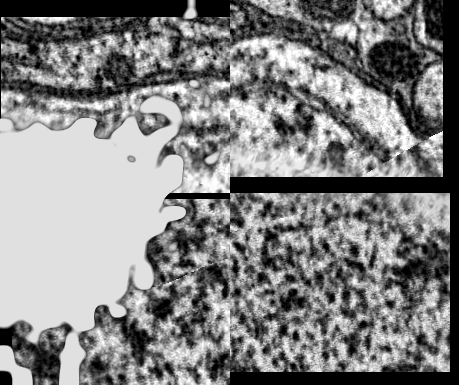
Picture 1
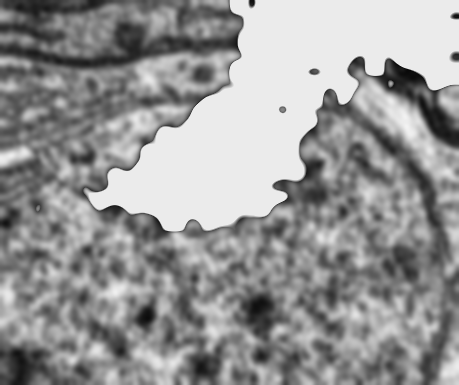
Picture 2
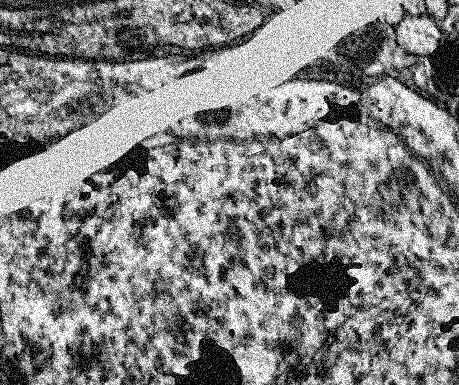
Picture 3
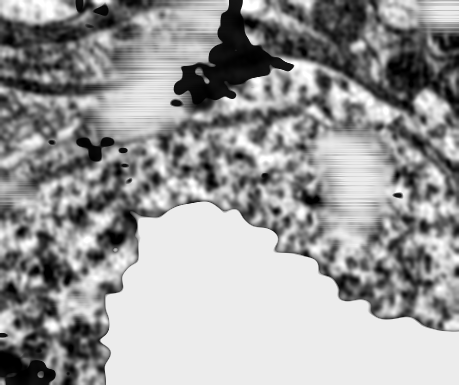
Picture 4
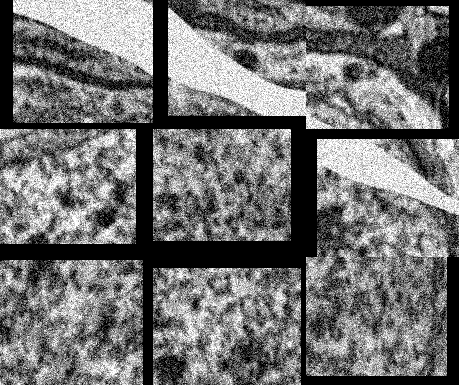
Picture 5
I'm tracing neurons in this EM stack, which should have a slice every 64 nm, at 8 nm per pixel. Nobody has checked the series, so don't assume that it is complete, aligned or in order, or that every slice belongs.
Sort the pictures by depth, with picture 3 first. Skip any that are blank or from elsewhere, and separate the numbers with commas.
3, 4, 5, 2, 1

